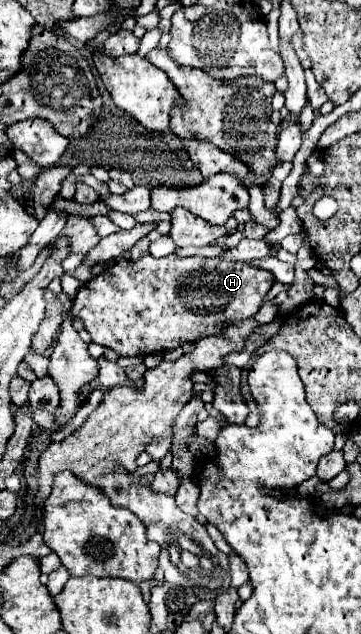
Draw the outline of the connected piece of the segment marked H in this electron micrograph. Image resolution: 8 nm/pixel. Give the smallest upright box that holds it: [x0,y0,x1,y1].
[71,253,275,357]

